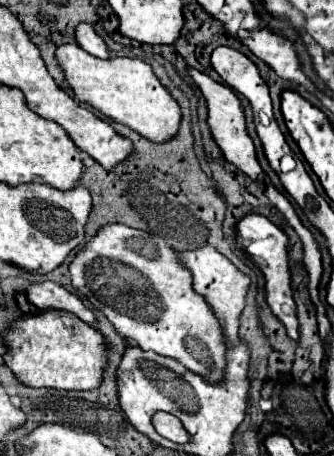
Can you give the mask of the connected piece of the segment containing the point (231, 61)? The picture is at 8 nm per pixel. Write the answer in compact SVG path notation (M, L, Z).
M218 47L212 53L212 67L226 85L250 101L254 111L272 111L268 85L258 67L244 53L232 47Z

